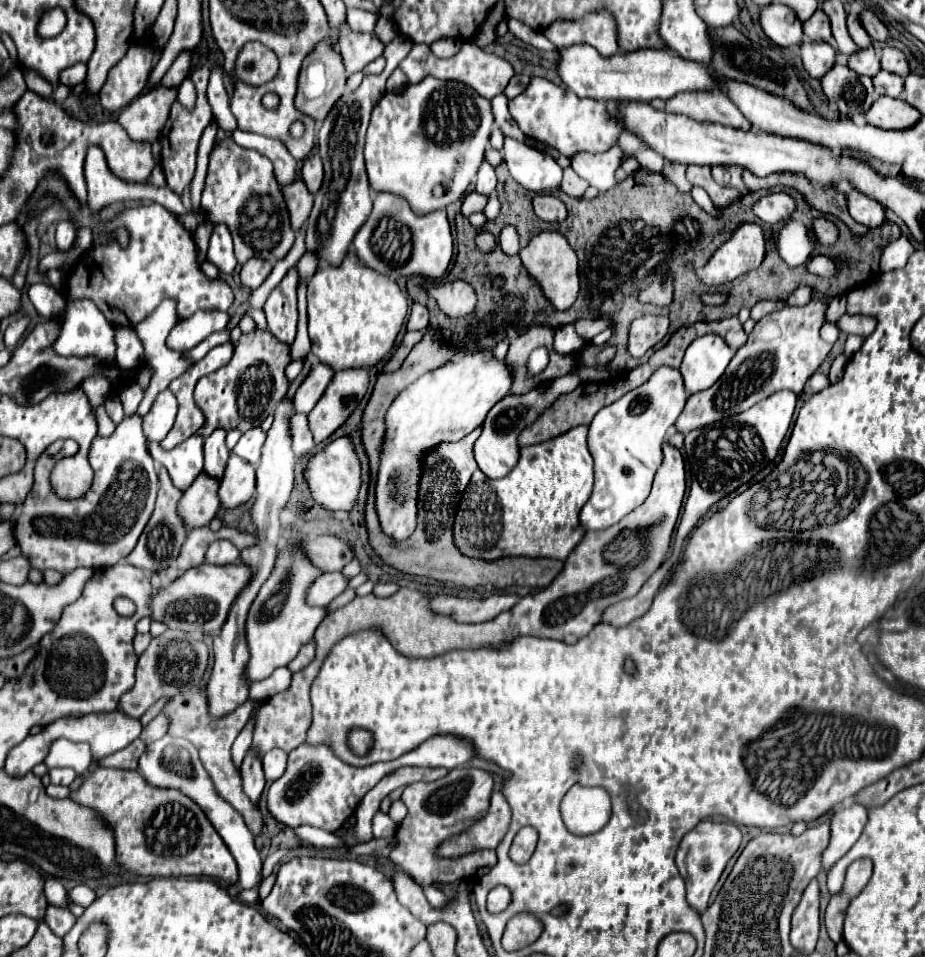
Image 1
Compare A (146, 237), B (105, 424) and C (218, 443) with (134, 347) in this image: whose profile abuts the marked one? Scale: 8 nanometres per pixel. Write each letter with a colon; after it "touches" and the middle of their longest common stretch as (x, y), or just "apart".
A: touches (125, 326)
B: apart
C: apart

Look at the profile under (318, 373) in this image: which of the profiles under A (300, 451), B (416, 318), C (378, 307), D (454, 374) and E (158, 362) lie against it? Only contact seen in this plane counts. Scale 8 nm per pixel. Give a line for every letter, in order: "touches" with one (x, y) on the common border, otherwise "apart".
A: touches (300, 413)
B: apart
C: touches (325, 364)
D: apart
E: apart

